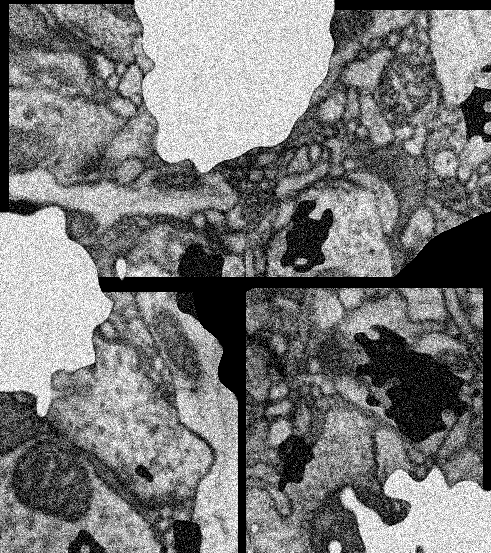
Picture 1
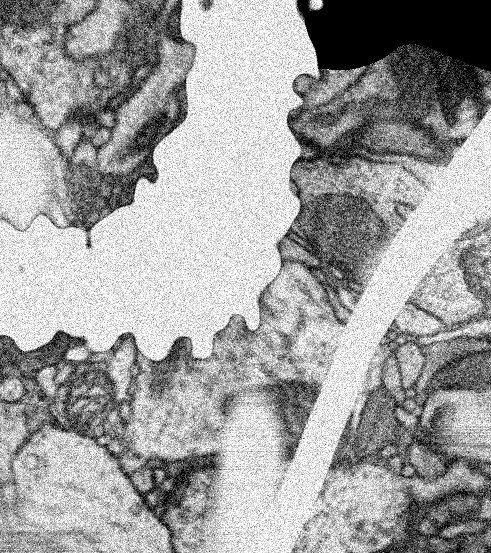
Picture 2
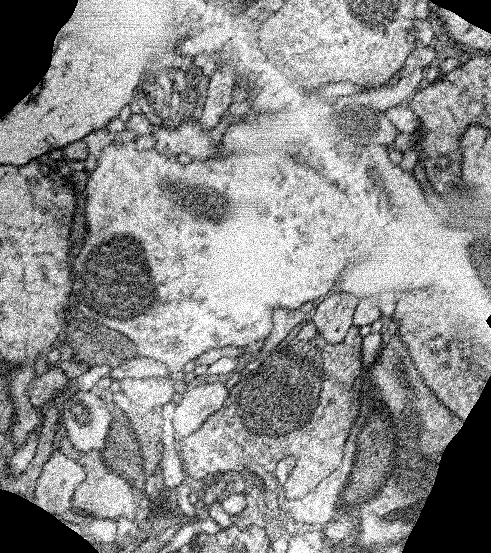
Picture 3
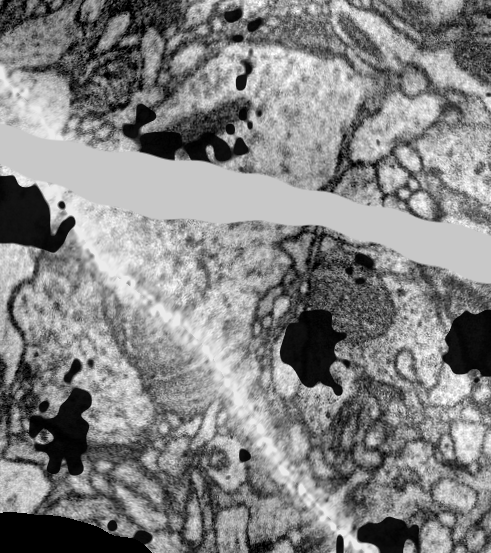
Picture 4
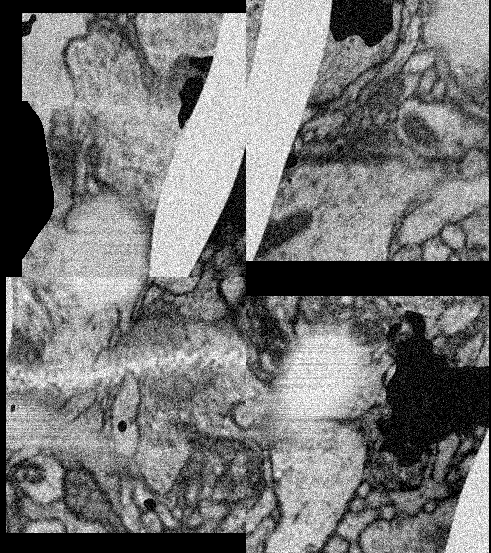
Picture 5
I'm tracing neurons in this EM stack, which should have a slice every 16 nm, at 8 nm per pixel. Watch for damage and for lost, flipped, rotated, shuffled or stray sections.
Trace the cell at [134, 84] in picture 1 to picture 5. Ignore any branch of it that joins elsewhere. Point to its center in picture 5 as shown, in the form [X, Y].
[435, 253]

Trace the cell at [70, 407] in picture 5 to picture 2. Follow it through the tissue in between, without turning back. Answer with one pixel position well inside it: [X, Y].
[391, 374]

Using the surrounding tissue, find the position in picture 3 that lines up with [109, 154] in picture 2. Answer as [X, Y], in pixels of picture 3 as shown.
[378, 158]

